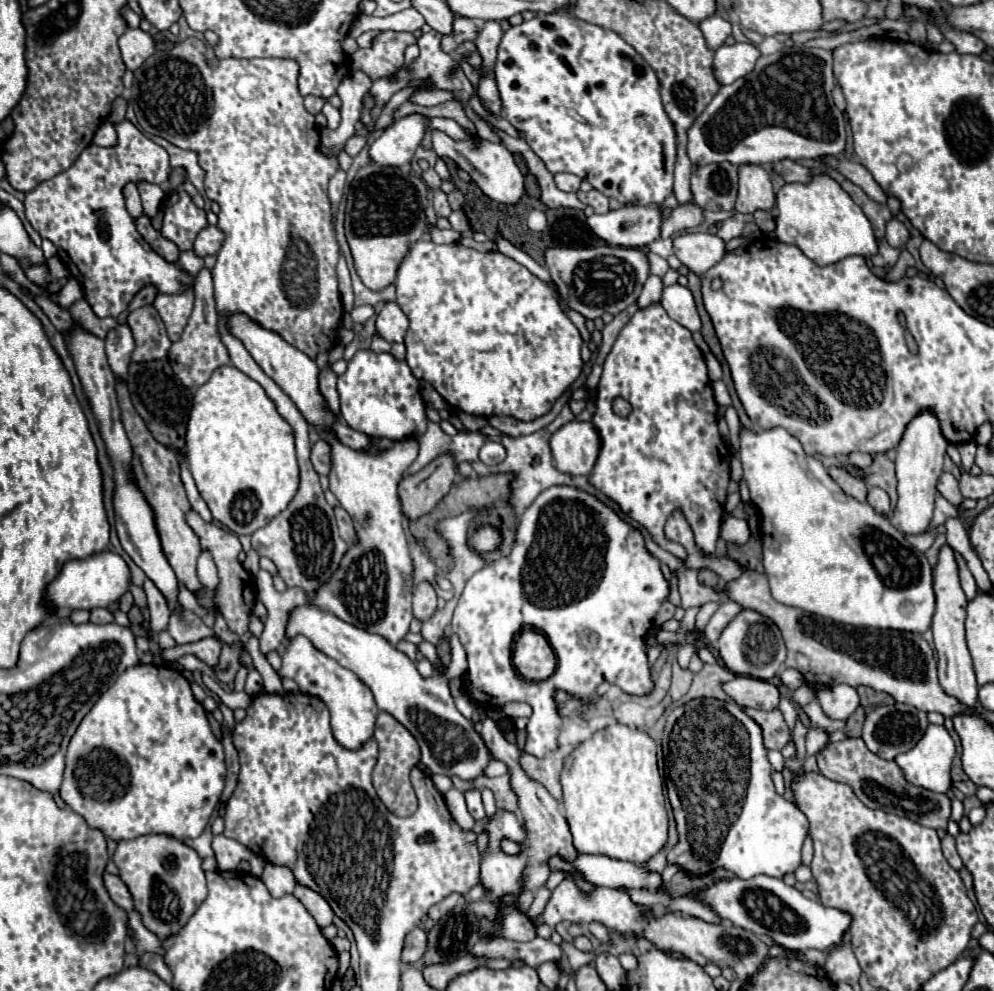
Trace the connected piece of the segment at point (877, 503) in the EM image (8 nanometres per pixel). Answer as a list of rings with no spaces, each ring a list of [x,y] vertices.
[[[869,487],[867,503],[869,503],[875,511],[879,511],[879,513],[883,513],[883,515],[889,515],[889,513],[891,513],[889,495],[887,495],[883,489],[879,489],[879,487]]]

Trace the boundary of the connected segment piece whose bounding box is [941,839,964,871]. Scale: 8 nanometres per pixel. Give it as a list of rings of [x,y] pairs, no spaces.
[[[942,839],[941,840],[942,852],[949,865],[955,870],[960,870],[964,865],[962,859],[957,853],[954,839]]]

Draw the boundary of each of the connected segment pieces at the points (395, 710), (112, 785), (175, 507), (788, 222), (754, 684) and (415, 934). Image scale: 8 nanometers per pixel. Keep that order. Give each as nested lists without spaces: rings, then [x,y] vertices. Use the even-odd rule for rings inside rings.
[[[301,605],[289,613],[285,639],[289,641],[297,635],[305,635],[321,653],[351,669],[373,691],[377,707],[393,715],[413,733],[421,747],[421,763],[425,765],[427,775],[443,773],[449,777],[459,775],[461,779],[475,779],[483,773],[491,761],[491,755],[485,749],[479,733],[473,729],[473,723],[457,711],[449,693],[449,679],[465,673],[465,651],[461,649],[457,635],[449,637],[451,665],[447,675],[433,675],[429,679],[423,679],[415,663],[409,661],[405,653],[389,645],[383,637],[373,633],[369,635],[369,631],[349,625],[317,605]]]
[[[135,665],[125,669],[125,673],[119,675],[119,679],[101,695],[101,699],[91,707],[91,711],[83,717],[81,725],[77,727],[75,735],[71,737],[71,743],[67,747],[67,755],[65,755],[67,767],[65,767],[65,777],[63,777],[63,785],[61,785],[61,797],[63,801],[75,811],[81,813],[85,817],[85,821],[91,827],[101,829],[109,839],[121,841],[121,839],[135,839],[141,835],[151,835],[151,833],[169,833],[177,839],[189,839],[189,837],[199,837],[205,829],[205,825],[209,823],[211,813],[215,811],[221,791],[225,787],[225,753],[223,753],[223,745],[221,741],[213,735],[211,725],[207,721],[205,709],[203,705],[199,705],[191,693],[189,681],[175,669],[163,667],[163,665]]]
[[[117,381],[117,399],[119,399],[119,407],[121,407],[121,421],[125,425],[129,441],[133,445],[135,461],[141,463],[141,465],[139,463],[133,465],[133,471],[135,471],[139,489],[145,493],[145,499],[155,509],[157,531],[161,533],[161,545],[163,545],[163,551],[167,555],[167,561],[171,563],[173,571],[177,573],[177,579],[191,593],[195,593],[195,591],[201,589],[201,583],[199,583],[199,577],[197,577],[197,559],[201,555],[201,545],[199,545],[199,537],[195,535],[195,531],[185,521],[185,513],[191,511],[191,503],[185,495],[185,489],[183,489],[183,483],[181,483],[181,477],[179,477],[177,455],[153,439],[147,425],[143,423],[143,419],[135,411],[135,407],[129,399],[125,383],[121,383],[121,381]]]
[[[813,175],[809,185],[787,183],[777,193],[779,215],[775,219],[775,239],[799,247],[819,267],[833,265],[849,255],[873,257],[877,255],[877,239],[869,219],[853,199],[827,175]]]
[[[737,675],[735,679],[721,685],[721,689],[737,703],[737,705],[753,705],[753,709],[775,709],[779,705],[779,691],[775,685]]]
[[[413,929],[407,937],[405,937],[405,947],[403,947],[403,957],[401,961],[405,965],[413,965],[419,963],[423,953],[425,953],[425,943],[427,943],[427,933],[423,929]]]

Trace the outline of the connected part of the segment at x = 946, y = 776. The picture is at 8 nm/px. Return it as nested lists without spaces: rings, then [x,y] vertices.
[[[929,725],[925,735],[921,737],[921,741],[907,753],[901,753],[901,757],[897,757],[897,765],[903,769],[905,777],[909,777],[909,783],[925,787],[925,789],[933,789],[937,793],[947,793],[952,785],[951,765],[956,755],[956,746],[952,737],[949,737],[947,729],[943,725]]]

